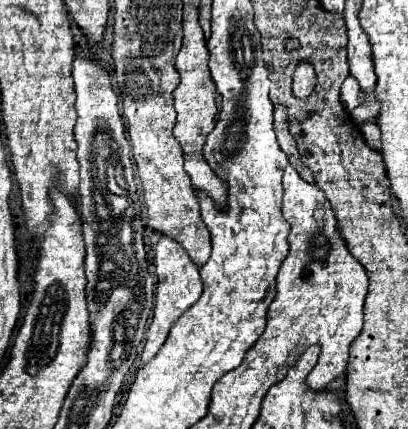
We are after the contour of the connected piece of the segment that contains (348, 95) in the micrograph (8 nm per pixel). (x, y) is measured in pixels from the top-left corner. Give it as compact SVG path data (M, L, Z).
M351 75L341 85L341 103L347 111L353 111L359 105L359 85Z

